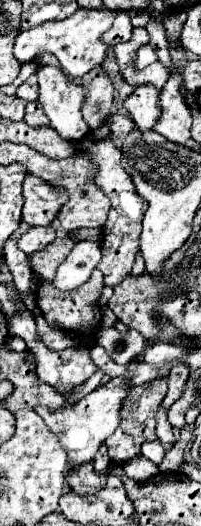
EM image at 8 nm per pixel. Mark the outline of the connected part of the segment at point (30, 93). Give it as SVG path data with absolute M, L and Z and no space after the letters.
M30 75L16 91L16 95L24 101L34 101L38 97L38 81L36 81L36 75Z

